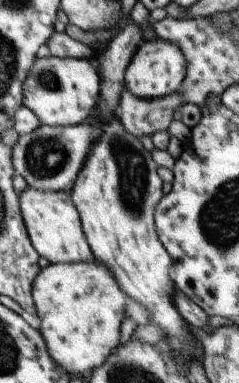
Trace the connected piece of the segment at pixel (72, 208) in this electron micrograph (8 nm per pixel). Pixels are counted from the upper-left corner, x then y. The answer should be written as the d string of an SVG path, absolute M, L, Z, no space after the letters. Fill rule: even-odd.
M26 187L18 192L21 218L36 252L50 263L75 263L95 259L86 240L80 215L70 190L50 191Z

